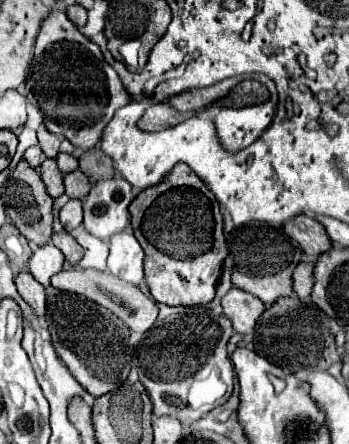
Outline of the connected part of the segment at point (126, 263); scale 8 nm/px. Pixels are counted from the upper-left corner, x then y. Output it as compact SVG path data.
M127 226L125 232L113 234L109 240L109 272L135 286L143 282L143 248Z

